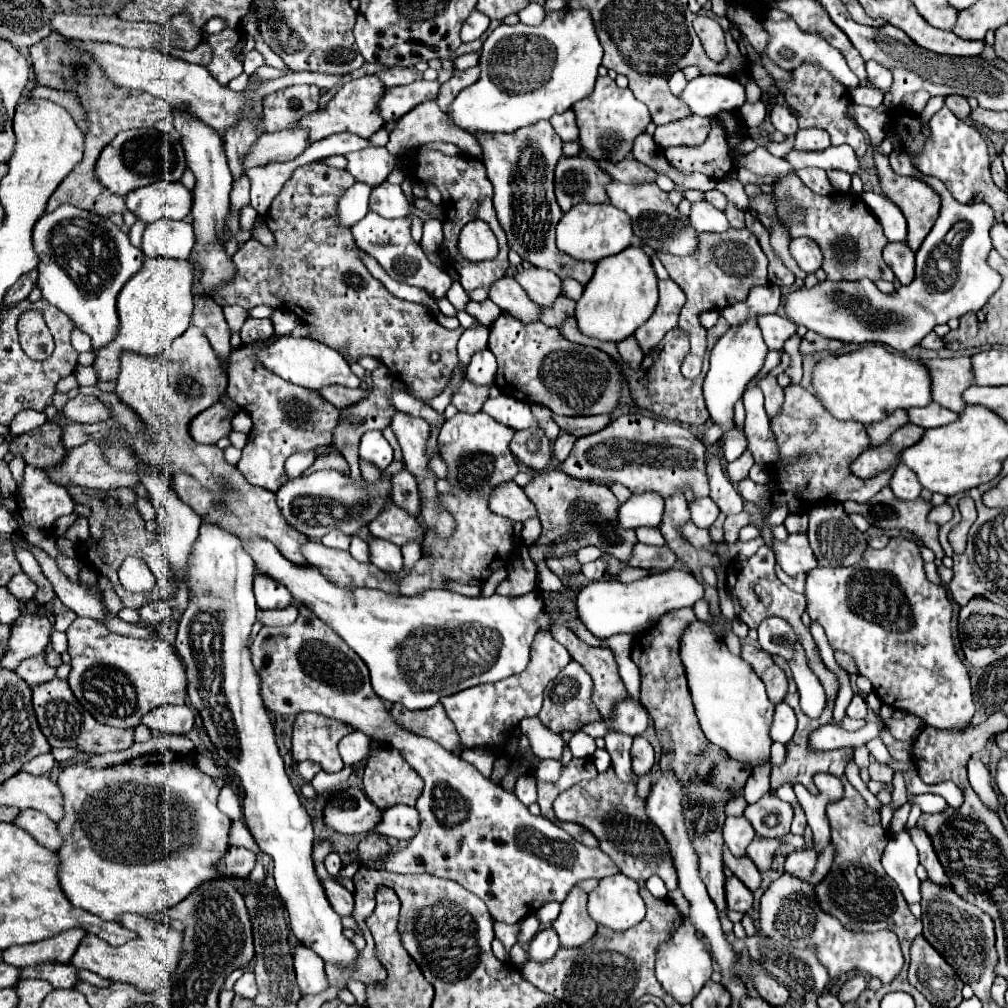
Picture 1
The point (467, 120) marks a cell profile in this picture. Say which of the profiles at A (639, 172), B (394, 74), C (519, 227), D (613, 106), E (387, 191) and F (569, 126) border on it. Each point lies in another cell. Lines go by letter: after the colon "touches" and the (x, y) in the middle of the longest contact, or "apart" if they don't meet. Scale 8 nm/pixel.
A: apart
B: apart
C: touches (513, 131)
D: touches (587, 95)
E: apart
F: touches (560, 112)

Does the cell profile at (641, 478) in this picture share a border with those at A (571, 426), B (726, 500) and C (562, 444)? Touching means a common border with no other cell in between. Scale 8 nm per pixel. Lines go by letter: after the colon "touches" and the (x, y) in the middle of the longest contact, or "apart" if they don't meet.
A: touches (595, 432)
B: touches (707, 475)
C: touches (571, 451)

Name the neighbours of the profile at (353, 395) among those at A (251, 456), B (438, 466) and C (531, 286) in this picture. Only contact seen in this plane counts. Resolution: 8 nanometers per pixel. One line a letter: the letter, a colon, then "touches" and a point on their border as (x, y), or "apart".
A: touches (327, 400)
B: apart
C: apart

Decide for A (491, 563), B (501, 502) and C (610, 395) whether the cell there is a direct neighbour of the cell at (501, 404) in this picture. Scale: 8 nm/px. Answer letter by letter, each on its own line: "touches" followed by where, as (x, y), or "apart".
A: touches (497, 420)
B: apart
C: touches (516, 398)

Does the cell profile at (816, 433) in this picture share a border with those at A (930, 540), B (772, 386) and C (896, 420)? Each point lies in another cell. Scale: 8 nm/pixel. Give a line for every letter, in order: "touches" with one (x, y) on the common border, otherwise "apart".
A: touches (867, 501)
B: touches (781, 405)
C: touches (867, 435)

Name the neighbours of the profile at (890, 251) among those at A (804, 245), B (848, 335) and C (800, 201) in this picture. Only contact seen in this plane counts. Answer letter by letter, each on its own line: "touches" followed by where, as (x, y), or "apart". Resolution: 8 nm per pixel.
A: apart
B: touches (914, 270)
C: touches (885, 261)

